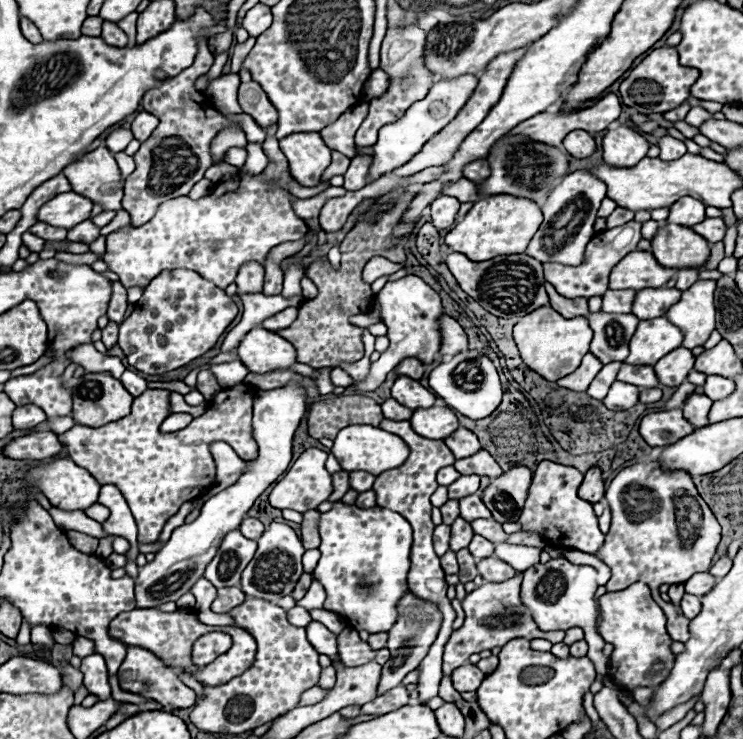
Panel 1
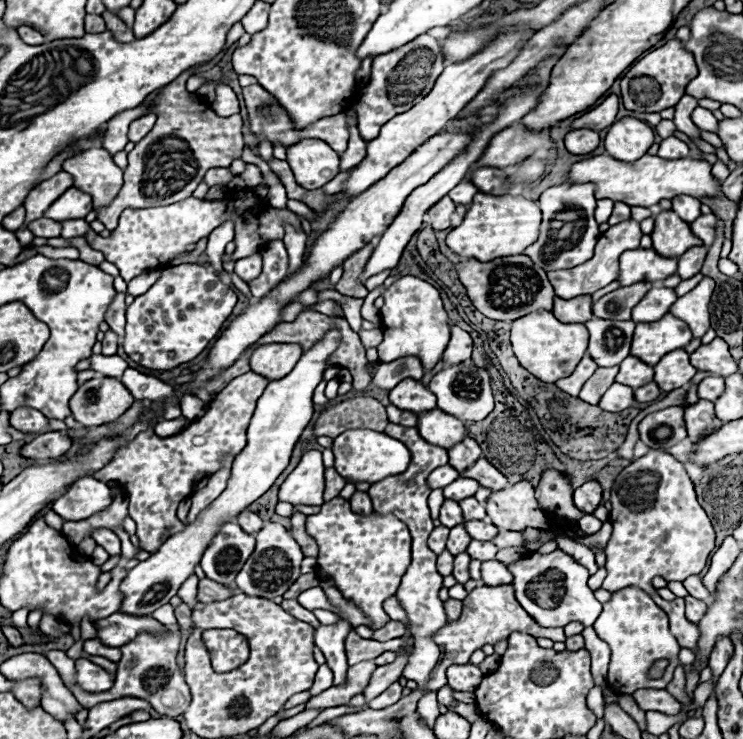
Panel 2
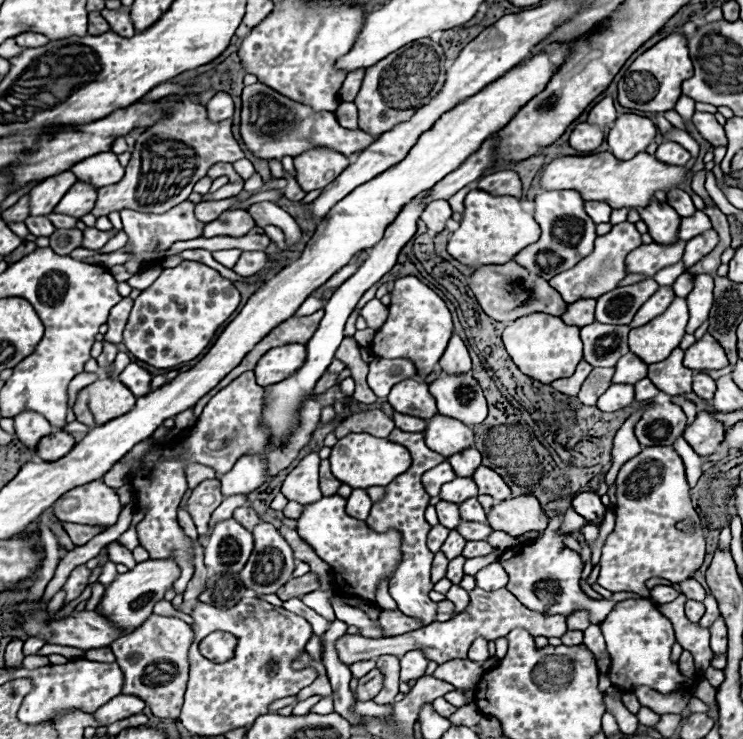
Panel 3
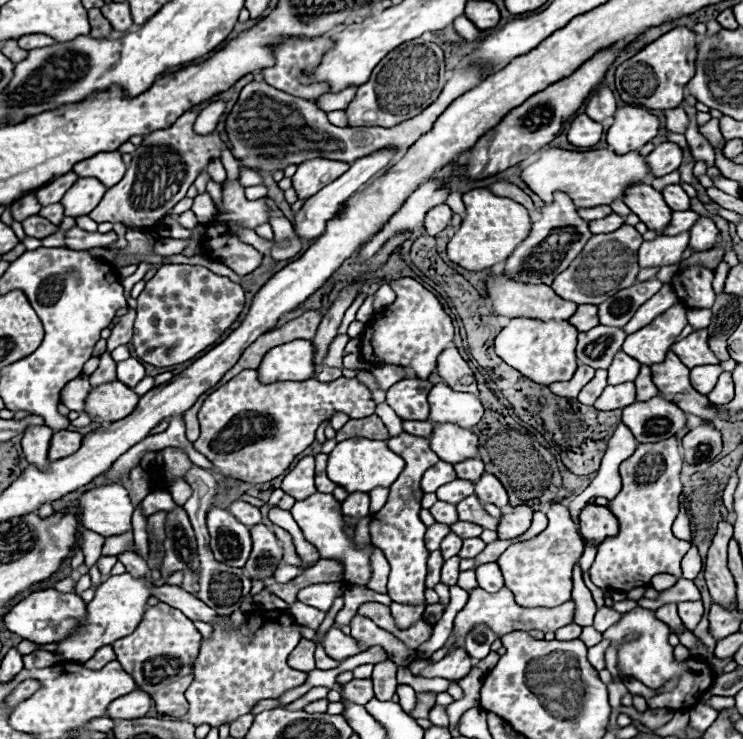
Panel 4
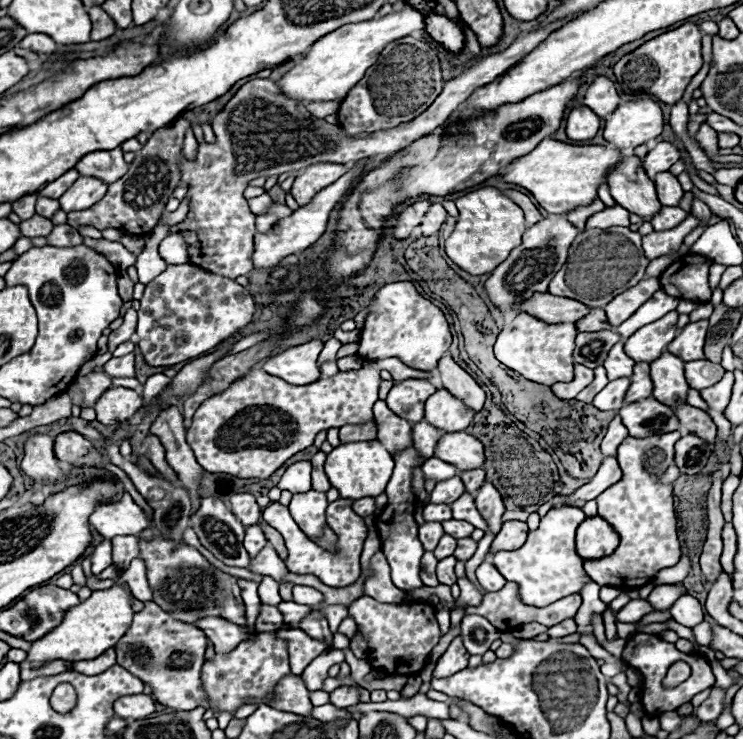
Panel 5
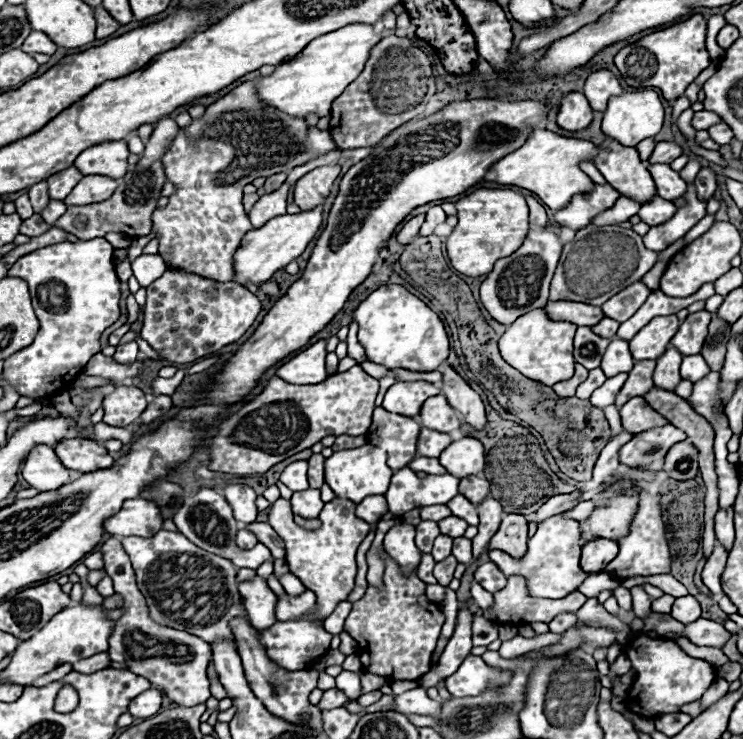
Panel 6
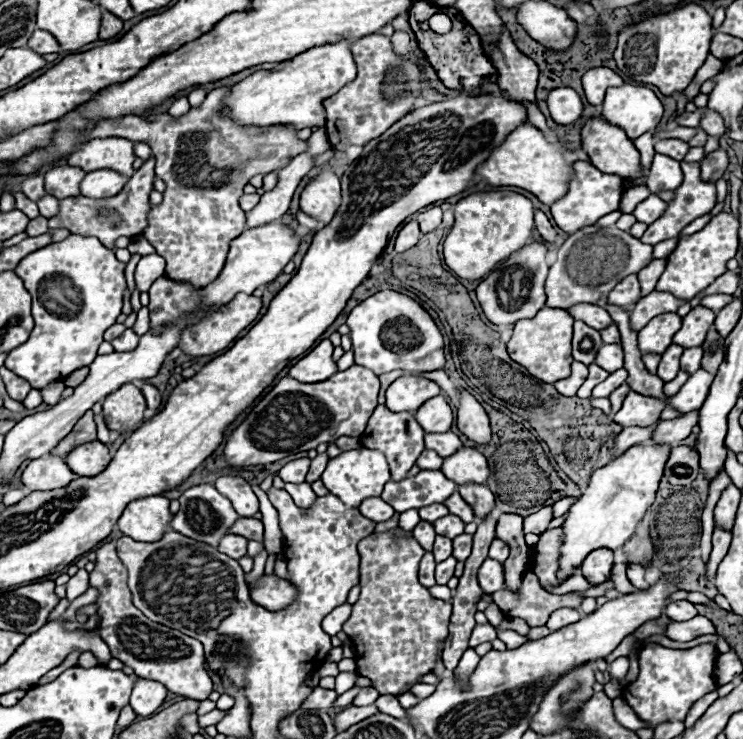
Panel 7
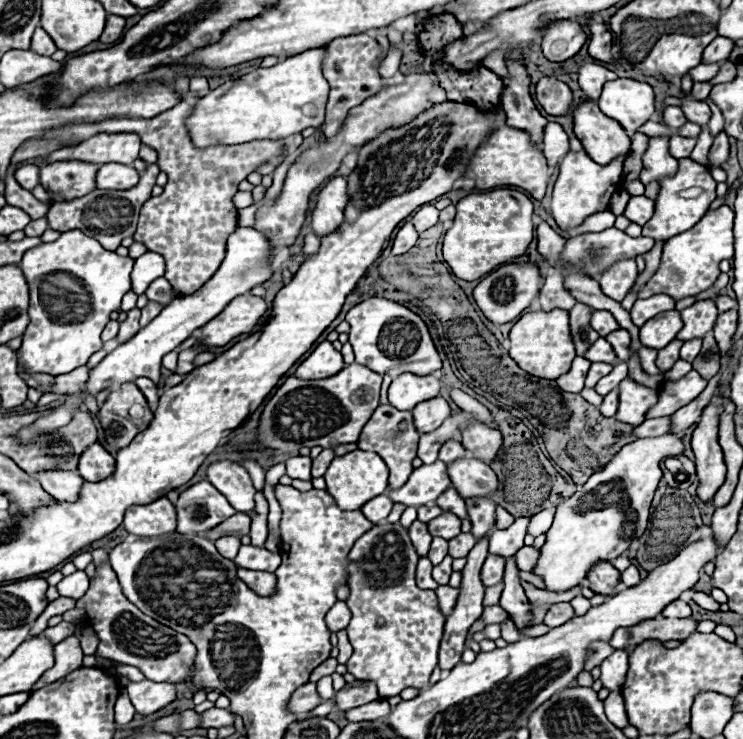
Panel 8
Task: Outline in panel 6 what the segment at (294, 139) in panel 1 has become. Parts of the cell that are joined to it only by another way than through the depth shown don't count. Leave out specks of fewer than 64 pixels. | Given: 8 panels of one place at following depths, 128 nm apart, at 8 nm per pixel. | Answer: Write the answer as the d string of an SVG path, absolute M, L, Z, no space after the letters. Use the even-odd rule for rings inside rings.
M330 164L304 174L294 184L294 204L298 204L302 210L322 204L330 196L330 188L334 180L340 176L340 170L342 168L338 164Z

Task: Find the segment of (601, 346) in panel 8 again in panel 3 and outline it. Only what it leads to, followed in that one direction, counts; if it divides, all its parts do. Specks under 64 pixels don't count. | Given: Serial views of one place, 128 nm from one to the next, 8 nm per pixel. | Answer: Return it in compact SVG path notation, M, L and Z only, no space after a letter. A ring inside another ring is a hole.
M628 352L626 356L622 356L616 364L616 372L612 382L626 382L626 384L636 384L638 380L648 376L648 366L634 356L632 352Z

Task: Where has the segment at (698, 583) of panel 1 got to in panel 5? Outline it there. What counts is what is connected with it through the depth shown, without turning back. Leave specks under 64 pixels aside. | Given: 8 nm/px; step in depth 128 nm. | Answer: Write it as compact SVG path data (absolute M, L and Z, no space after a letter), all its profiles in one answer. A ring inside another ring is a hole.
M656 586L650 596L648 596L648 602L652 604L654 610L668 610L672 608L672 604L680 598L680 596L686 596L688 590L686 588L678 588L678 586Z

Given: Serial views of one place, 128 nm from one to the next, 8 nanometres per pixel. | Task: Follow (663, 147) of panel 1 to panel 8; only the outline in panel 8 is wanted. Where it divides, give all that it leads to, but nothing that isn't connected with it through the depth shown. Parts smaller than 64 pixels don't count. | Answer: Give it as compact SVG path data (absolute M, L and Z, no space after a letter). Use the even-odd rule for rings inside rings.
M670 136L670 142L668 142L668 148L670 148L670 154L680 160L680 158L688 158L692 148L694 148L696 140L694 138L682 138L682 136Z

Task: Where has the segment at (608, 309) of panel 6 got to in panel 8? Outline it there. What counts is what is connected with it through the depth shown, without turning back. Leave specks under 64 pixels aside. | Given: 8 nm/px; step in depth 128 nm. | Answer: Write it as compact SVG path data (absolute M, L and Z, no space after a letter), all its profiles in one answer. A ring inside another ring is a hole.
M622 260L622 264L614 264L614 268L610 268L610 272L602 274L602 278L600 278L602 292L606 296L610 296L612 300L622 302L624 296L634 286L636 276L638 276L636 262L634 260Z

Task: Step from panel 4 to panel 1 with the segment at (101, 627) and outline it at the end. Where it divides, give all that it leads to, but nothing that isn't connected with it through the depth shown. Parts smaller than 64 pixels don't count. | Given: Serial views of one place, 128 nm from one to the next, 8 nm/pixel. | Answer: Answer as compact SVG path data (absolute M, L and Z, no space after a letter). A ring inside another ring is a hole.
M288 384L274 392L256 392L256 414L254 414L254 438L258 442L258 458L248 462L250 468L240 476L238 484L210 496L200 510L200 516L192 524L176 528L170 540L156 552L156 558L140 568L136 578L136 604L138 608L154 608L164 602L176 602L180 596L190 592L190 588L204 576L206 566L216 556L224 536L238 530L246 512L252 508L254 500L286 472L292 458L292 436L304 416L308 404L306 394L296 386Z

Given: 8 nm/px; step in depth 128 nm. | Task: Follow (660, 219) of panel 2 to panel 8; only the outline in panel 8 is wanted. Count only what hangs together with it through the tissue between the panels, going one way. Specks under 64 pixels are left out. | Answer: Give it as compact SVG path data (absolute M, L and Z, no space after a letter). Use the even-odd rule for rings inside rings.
M584 102L574 108L574 132L586 154L598 164L610 164L618 156L630 154L630 136L612 118L604 116L596 102Z

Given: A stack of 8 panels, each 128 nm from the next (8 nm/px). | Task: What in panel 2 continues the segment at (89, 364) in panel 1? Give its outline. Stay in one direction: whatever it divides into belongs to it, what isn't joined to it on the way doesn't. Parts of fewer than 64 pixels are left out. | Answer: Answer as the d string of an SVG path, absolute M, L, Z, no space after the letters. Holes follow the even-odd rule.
M92 354L90 358L90 368L102 376L108 378L120 378L122 372L128 368L126 360L122 360L120 356L104 356L104 354Z

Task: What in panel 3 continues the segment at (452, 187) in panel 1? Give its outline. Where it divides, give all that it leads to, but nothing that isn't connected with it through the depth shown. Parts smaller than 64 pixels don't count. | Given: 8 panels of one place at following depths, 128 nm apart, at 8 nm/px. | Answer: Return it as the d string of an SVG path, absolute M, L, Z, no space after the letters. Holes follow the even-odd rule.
M464 186L462 190L458 190L458 192L448 200L454 212L464 212L464 198L466 198L466 194L468 194L472 188L474 188L474 186Z

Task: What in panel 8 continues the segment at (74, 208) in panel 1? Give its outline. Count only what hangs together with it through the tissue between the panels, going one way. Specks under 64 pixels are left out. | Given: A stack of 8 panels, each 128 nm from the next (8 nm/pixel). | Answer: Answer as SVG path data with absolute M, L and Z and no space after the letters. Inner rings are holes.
M102 164L96 174L98 190L126 190L138 184L140 174L132 166L122 164Z

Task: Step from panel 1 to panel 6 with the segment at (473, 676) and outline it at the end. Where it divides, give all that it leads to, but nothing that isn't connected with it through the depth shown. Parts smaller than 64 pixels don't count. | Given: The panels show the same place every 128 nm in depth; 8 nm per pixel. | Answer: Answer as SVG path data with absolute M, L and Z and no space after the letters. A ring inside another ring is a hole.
M464 604L458 612L458 622L456 622L456 630L452 634L452 638L448 640L442 656L440 656L440 662L436 666L432 666L430 672L426 672L422 678L420 678L420 686L424 688L432 688L436 686L440 680L444 680L446 676L454 674L462 660L470 654L472 650L472 632L470 632L470 626L472 626L472 614L468 612L468 604Z

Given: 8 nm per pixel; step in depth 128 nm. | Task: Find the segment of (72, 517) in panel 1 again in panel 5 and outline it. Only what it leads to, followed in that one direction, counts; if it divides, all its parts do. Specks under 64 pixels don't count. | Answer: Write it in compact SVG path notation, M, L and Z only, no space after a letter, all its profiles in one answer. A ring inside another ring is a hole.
M134 558L130 562L126 572L122 572L120 582L128 584L128 588L136 596L136 600L140 600L140 602L152 600L152 588L150 588L150 584L146 580L146 566L144 566L144 562L140 558ZM206 616L206 618L196 620L196 624L214 642L216 652L228 652L234 644L238 644L240 640L246 638L246 632L240 626L228 622L220 616Z

